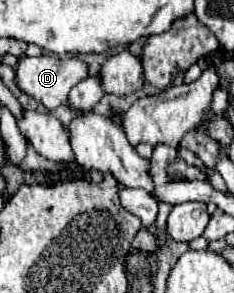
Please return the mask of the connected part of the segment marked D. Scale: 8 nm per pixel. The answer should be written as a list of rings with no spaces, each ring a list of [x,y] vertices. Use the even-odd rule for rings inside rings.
[[[22,56],[18,66],[16,66],[16,86],[32,96],[36,102],[44,104],[48,110],[54,110],[58,106],[64,104],[64,96],[68,96],[68,88],[72,88],[72,84],[78,84],[80,80],[84,80],[84,76],[88,76],[88,66],[78,58],[78,56],[38,56],[38,58],[28,58]]]

